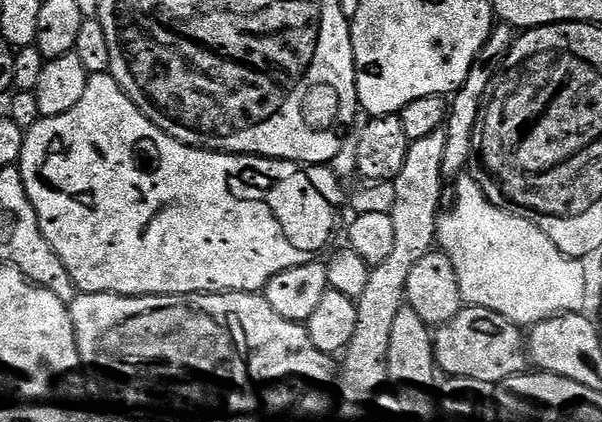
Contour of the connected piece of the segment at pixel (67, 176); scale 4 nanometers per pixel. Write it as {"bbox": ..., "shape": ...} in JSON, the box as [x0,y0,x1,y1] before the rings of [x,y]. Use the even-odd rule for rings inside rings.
{"bbox":[18,73,344,298],"shape":[[[111,73],[91,75],[86,84],[86,92],[82,92],[82,100],[78,100],[78,104],[74,104],[74,108],[70,108],[70,112],[62,112],[53,118],[41,118],[40,121],[30,127],[24,135],[24,147],[18,165],[22,176],[22,184],[26,184],[26,196],[30,200],[30,204],[34,204],[34,212],[38,216],[42,236],[46,236],[50,248],[54,248],[54,252],[58,252],[62,264],[66,264],[66,272],[70,272],[72,283],[75,284],[77,291],[86,294],[125,294],[131,298],[143,294],[211,294],[213,292],[255,294],[263,291],[268,281],[274,276],[278,276],[278,272],[286,272],[290,268],[298,268],[307,262],[317,261],[319,254],[316,253],[319,250],[326,249],[332,242],[332,233],[336,230],[336,213],[339,212],[340,201],[344,198],[344,190],[340,187],[343,186],[341,179],[337,178],[334,171],[327,165],[306,166],[298,162],[283,162],[277,158],[259,158],[256,154],[225,154],[219,150],[201,150],[199,146],[187,146],[185,142],[179,142],[177,138],[171,138],[169,134],[162,132],[146,117],[141,107],[136,106],[128,99],[128,93],[116,83]]]}

